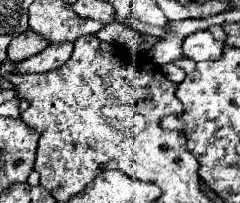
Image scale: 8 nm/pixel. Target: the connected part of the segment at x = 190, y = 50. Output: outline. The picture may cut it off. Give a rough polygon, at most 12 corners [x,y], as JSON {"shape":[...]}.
{"shape":[[210,31],[186,37],[184,55],[194,61],[220,59],[224,43]]}

